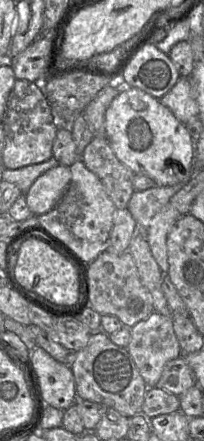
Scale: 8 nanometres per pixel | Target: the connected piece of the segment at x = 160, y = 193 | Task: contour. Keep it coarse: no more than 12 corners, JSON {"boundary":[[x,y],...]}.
{"boundary":[[185,184],[135,191],[128,209],[147,229],[152,218]]}

